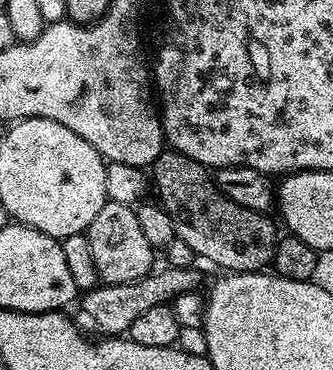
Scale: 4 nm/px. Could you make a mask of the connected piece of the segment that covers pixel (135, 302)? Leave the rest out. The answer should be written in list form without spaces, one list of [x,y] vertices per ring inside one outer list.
[[[168,266],[158,267],[149,275],[139,278],[135,282],[123,282],[122,284],[101,284],[96,288],[90,288],[76,301],[77,316],[75,315],[75,323],[80,332],[84,332],[90,338],[121,338],[126,335],[131,326],[131,322],[135,322],[135,318],[139,318],[139,314],[143,314],[147,310],[151,310],[151,306],[159,306],[160,304],[169,304],[179,294],[187,294],[188,292],[198,291],[202,286],[201,276],[197,273],[196,267],[192,268],[171,268]]]

